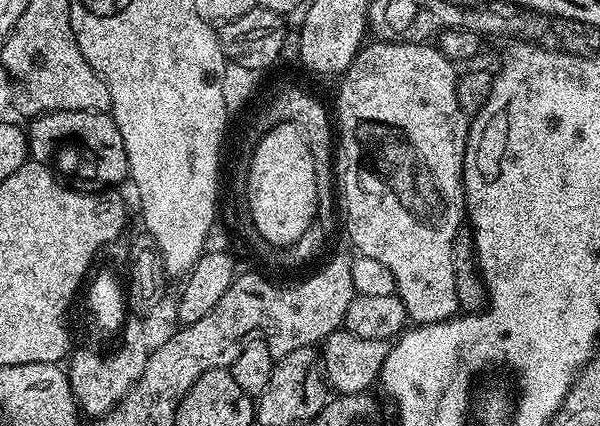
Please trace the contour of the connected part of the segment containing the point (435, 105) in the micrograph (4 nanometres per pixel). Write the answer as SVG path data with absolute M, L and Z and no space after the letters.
M380 40L370 41L368 44L362 45L358 50L353 63L345 70L343 77L340 79L341 87L337 90L337 114L335 110L335 122L339 127L339 158L345 161L345 167L339 170L339 196L345 201L345 230L349 233L349 238L353 241L353 246L357 249L356 253L362 258L370 258L371 260L379 260L379 264L383 264L383 268L387 268L387 272L391 272L395 276L395 284L397 285L397 294L403 300L403 308L409 313L409 322L426 326L427 324L435 324L436 322L446 322L449 318L454 317L458 313L457 293L455 292L455 264L453 263L453 241L455 240L455 232L463 229L463 223L466 221L465 213L465 145L467 144L467 136L469 135L470 119L459 108L459 100L457 99L457 79L459 77L458 67L451 60L447 60L447 56L443 56L440 49L436 45L426 44L423 42L383 42Z

